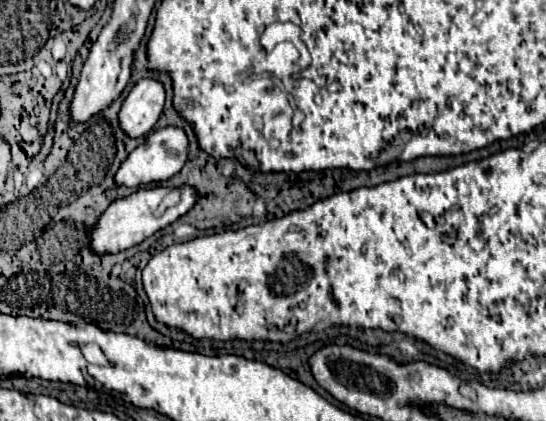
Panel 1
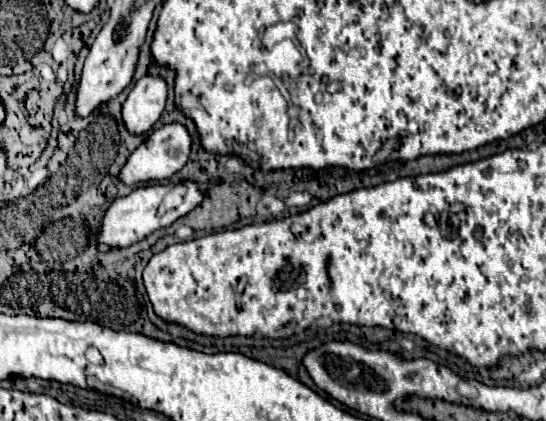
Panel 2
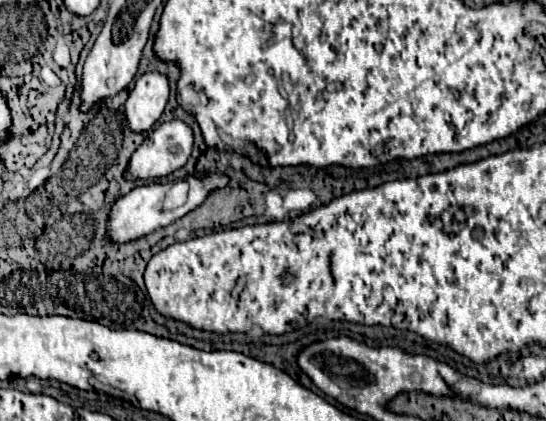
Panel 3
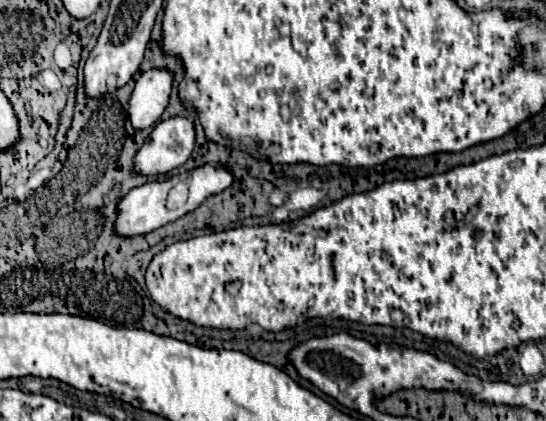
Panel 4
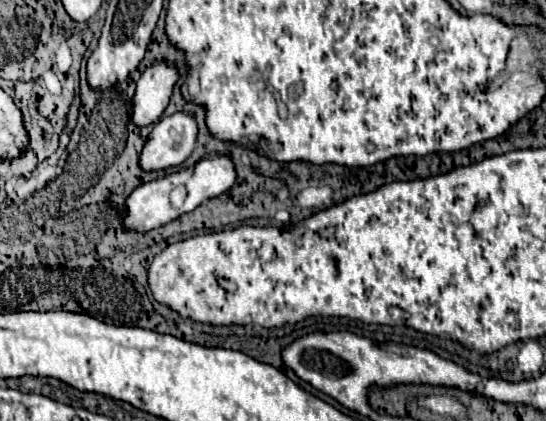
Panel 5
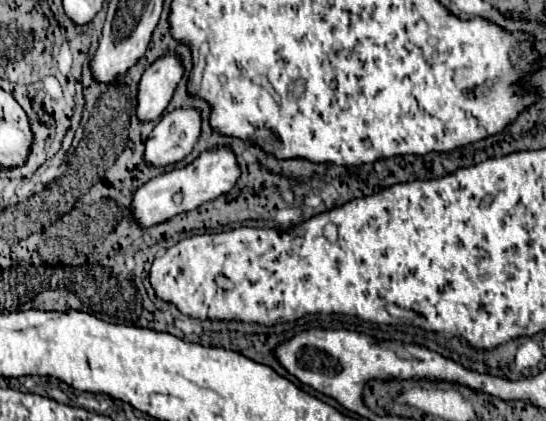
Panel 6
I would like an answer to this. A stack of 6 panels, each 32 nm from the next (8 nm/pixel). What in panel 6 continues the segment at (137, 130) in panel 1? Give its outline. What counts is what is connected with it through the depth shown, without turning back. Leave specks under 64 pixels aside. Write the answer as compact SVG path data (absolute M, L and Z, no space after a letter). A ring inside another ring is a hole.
M164 56L156 60L138 82L136 118L140 122L152 122L162 116L178 82L184 76L184 68L178 56Z

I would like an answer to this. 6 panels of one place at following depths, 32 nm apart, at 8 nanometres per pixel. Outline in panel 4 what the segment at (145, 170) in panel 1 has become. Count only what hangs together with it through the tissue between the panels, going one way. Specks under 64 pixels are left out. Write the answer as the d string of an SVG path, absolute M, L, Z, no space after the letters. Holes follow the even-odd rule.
M182 116L162 120L134 156L134 172L140 176L168 174L180 168L194 150L194 124Z

